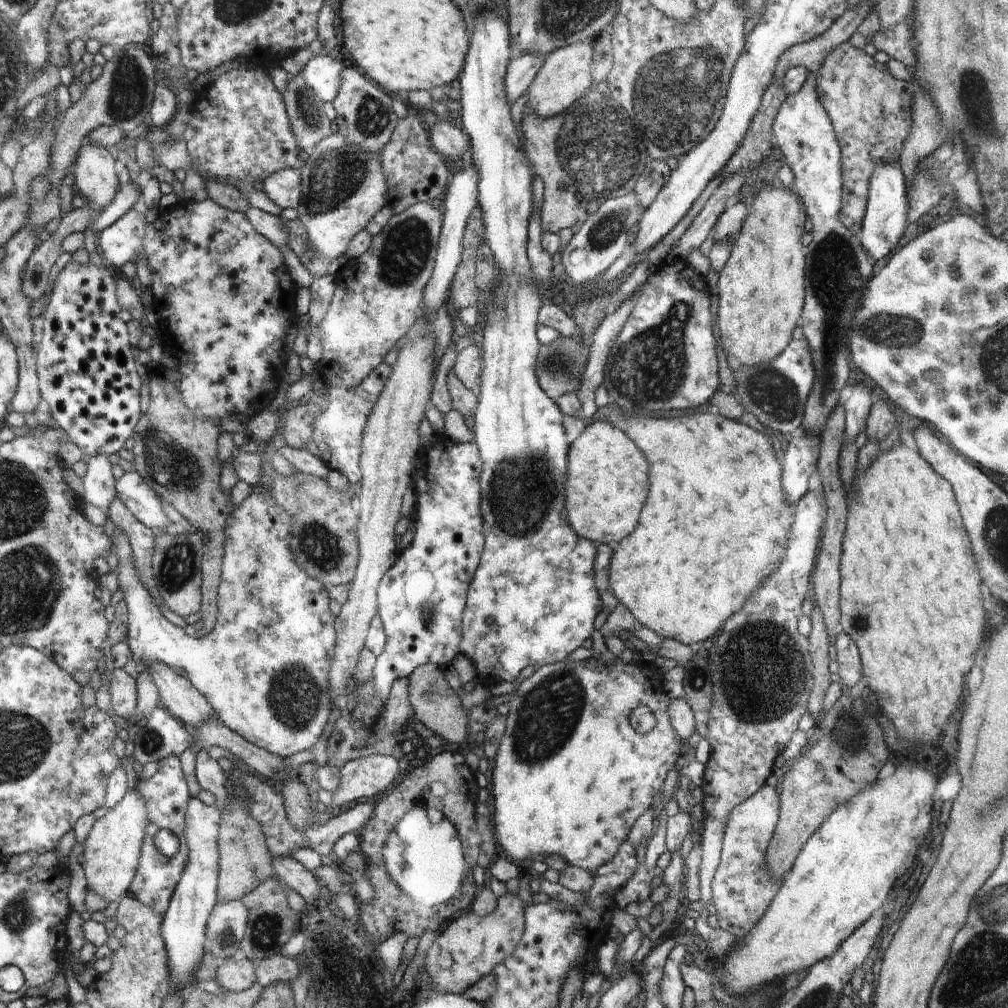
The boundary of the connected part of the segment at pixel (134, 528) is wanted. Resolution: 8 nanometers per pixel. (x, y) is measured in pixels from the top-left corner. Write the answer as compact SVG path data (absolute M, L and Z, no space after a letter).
M118 496L114 497L114 500L110 503L107 513L115 526L121 529L130 540L136 558L134 562L136 570L138 570L143 584L150 589L151 596L157 597L155 602L162 610L162 600L160 600L159 592L154 588L151 573L151 558L155 549L155 536L152 534L152 529L144 526L127 509L127 506Z

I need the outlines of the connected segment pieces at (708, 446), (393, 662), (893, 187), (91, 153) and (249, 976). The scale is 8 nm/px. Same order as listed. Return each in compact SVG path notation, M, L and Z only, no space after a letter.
M696 412L680 418L648 418L648 416L636 416L628 420L628 428L625 433L648 454L648 462L652 462L652 498L648 498L648 506L644 506L644 522L640 522L640 530L636 534L623 538L613 550L609 566L609 581L614 596L619 604L624 604L635 616L640 624L652 629L658 636L672 638L682 644L694 644L694 642L709 642L718 634L727 618L732 617L743 608L760 590L764 580L771 576L778 564L783 560L788 546L789 531L794 522L795 507L787 501L783 490L783 464L780 462L780 450L776 450L776 442L772 442L773 434L763 434L752 426L740 423L739 420L726 418L715 412Z
M433 433L431 440L423 444L423 448L420 449L419 453L420 466L424 468L424 473L422 474L421 472L421 476L418 479L413 475L413 486L417 493L416 508L412 516L415 520L414 537L411 544L400 552L400 558L397 558L395 564L387 570L387 574L379 582L378 588L378 616L383 620L387 640L384 650L377 656L376 664L373 668L374 697L377 698L376 702L380 702L380 704L386 702L391 684L400 676L400 672L412 672L420 665L430 662L434 662L442 669L448 664L452 664L454 656L459 653L459 642L462 638L462 613L464 612L467 592L475 575L475 570L478 568L481 552L485 545L482 516L480 516L480 486L478 486L478 476L481 473L482 461L478 456L477 444L475 442L457 443L443 433Z
M898 164L879 165L870 182L866 216L863 217L863 228L859 234L860 242L863 242L864 248L872 258L882 260L890 256L896 244L903 239L904 230L910 224L908 196L908 188L900 166Z
M84 141L76 159L75 191L82 192L85 200L95 203L103 211L115 200L118 176L114 158L108 149Z
M228 959L223 966L217 968L215 980L221 990L239 993L250 988L256 982L255 972L256 964L251 960L234 961Z

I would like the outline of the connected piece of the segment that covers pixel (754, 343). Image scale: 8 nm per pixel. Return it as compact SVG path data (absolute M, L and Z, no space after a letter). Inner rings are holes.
M771 183L758 186L759 195L752 202L717 282L720 342L734 370L774 361L791 344L796 320L803 314L806 262L800 248L805 206L798 196L790 196L784 189L772 190L771 186Z

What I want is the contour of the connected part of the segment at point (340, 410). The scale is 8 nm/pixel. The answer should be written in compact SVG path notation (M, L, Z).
M382 363L361 383L355 391L340 387L327 387L327 405L322 414L315 413L312 440L316 444L318 458L331 470L338 470L354 484L360 482L359 458L367 418L382 394L387 378L392 374L391 366Z

